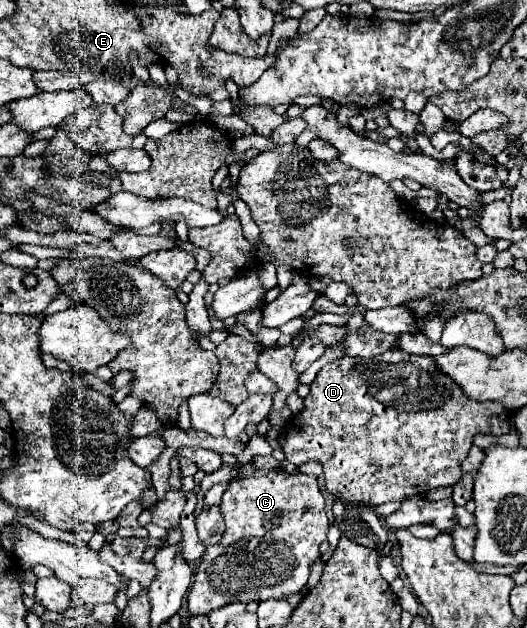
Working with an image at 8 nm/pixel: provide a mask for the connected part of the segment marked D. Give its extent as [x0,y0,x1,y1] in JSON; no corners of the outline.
[283,348,509,506]

